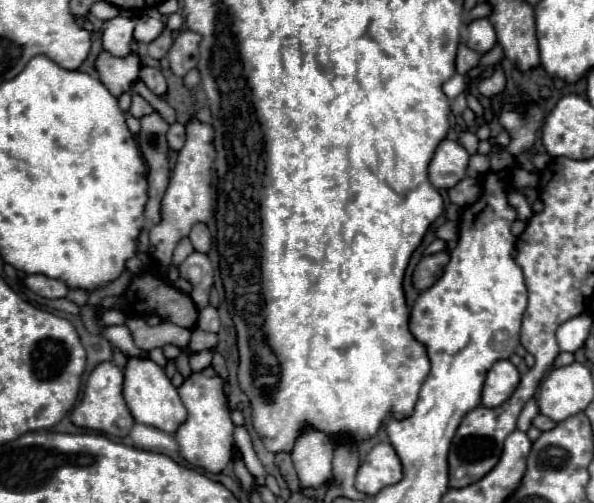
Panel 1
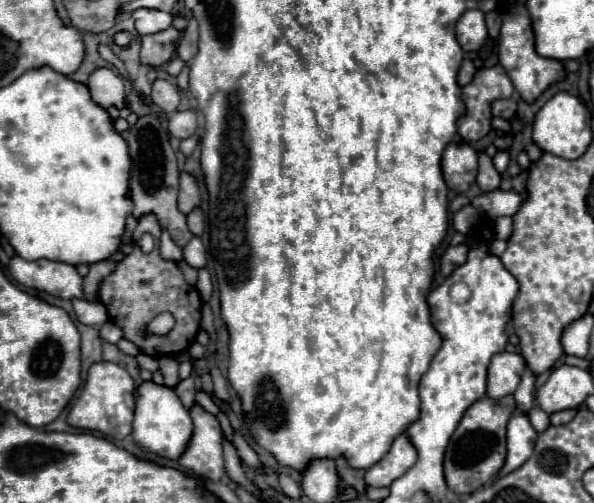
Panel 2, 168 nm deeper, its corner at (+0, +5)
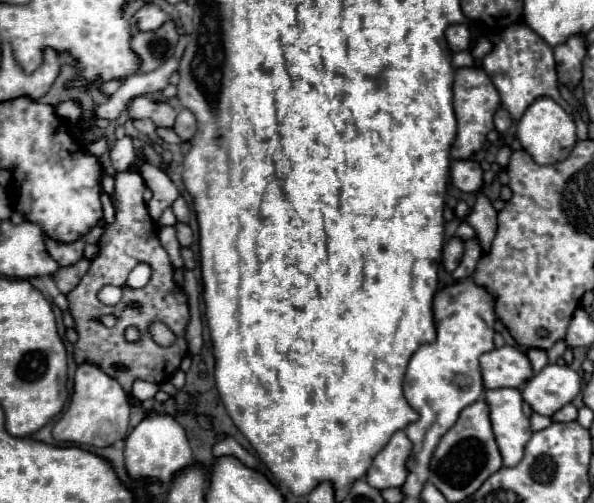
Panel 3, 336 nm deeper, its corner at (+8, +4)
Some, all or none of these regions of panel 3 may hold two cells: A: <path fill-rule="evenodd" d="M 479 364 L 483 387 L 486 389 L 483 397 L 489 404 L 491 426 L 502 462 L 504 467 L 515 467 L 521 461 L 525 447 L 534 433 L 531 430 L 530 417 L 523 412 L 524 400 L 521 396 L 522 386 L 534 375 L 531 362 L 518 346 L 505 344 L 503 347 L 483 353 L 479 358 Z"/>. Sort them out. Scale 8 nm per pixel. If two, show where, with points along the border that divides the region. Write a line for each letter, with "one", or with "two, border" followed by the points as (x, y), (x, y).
A: two, border (520, 389), (518, 387), (502, 387), (486, 390)

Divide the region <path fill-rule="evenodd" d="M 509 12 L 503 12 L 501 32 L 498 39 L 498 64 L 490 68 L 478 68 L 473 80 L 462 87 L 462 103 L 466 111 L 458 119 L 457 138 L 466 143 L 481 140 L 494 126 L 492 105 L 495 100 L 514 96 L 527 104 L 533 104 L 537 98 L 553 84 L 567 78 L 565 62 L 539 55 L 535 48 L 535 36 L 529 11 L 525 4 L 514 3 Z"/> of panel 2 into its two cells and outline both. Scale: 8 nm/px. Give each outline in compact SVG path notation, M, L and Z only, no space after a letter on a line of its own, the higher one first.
M514 3L509 12L503 12L501 32L498 39L498 64L504 68L516 90L515 96L527 104L533 104L537 98L553 84L567 78L565 62L539 55L535 48L535 36L529 11L525 4Z
M495 64L490 68L478 68L472 79L469 84L462 87L462 103L466 111L463 112L462 118L458 119L457 138L466 143L475 142L487 136L494 126L492 121L493 102L514 97L516 93L511 79L500 64Z

